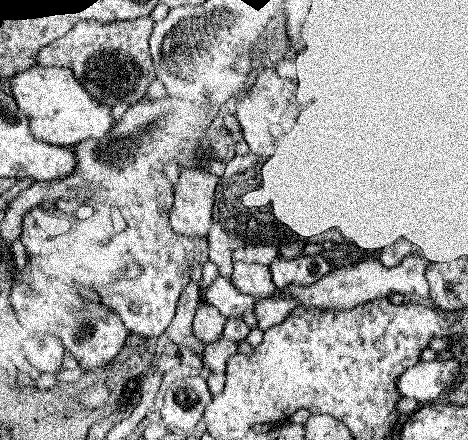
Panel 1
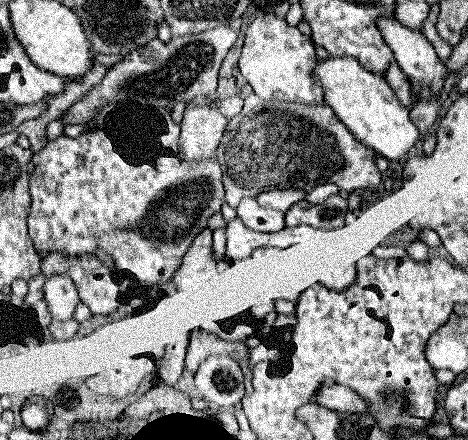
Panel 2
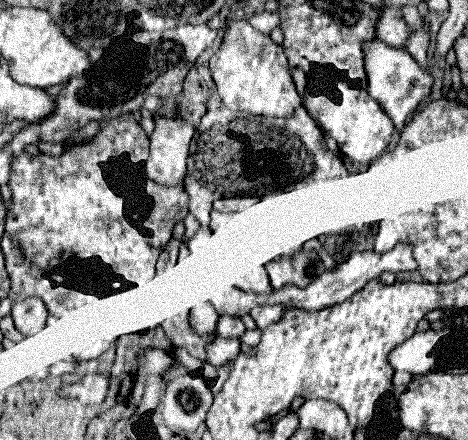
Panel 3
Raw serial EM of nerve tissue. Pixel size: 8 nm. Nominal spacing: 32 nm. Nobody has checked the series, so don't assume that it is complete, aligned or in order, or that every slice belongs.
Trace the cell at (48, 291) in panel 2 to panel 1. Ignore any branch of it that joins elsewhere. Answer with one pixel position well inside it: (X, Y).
(46, 356)

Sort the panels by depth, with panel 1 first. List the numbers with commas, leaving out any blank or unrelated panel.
1, 3, 2

